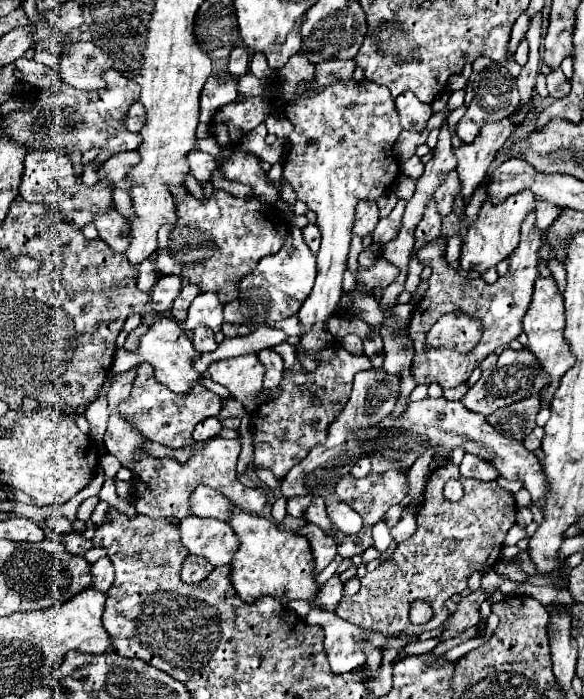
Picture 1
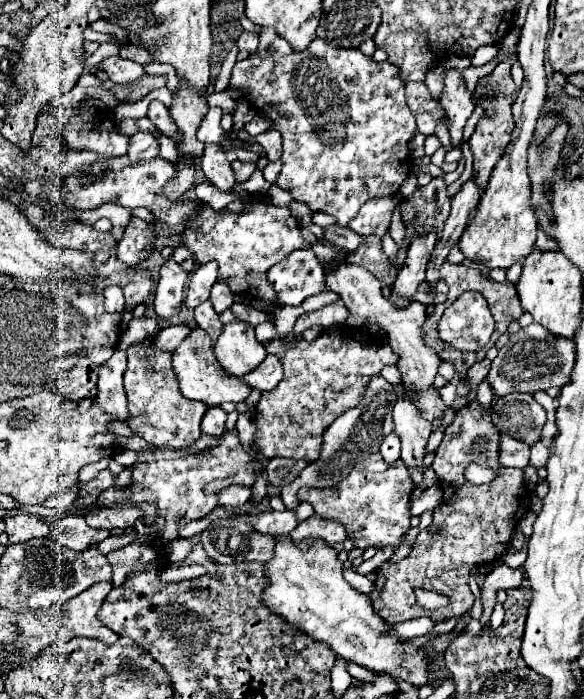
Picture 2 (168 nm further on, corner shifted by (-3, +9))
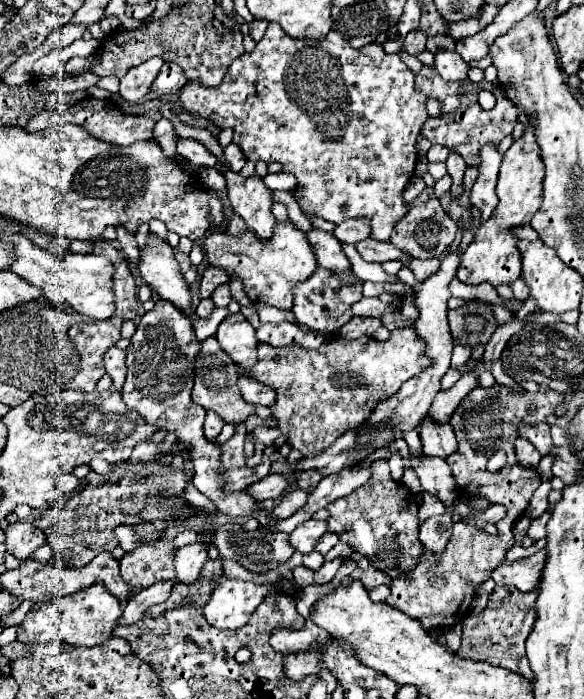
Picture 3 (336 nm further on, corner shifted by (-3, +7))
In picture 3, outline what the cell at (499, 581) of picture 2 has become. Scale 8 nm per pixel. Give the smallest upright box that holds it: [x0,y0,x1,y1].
[492,550,544,592]

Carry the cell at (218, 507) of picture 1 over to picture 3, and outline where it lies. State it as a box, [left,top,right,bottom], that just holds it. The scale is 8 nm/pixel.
[246,474,288,502]

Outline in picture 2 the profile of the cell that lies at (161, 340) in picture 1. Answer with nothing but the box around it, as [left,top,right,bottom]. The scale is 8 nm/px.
[174,328,252,406]

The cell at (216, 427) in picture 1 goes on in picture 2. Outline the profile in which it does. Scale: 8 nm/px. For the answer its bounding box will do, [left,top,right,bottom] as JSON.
[202,408,226,436]

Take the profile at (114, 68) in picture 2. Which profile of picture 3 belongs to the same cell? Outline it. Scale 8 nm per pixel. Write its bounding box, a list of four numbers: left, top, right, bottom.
[120,58,164,102]

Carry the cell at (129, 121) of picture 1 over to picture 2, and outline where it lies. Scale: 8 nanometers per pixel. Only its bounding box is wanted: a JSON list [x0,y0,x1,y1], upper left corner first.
[148,100,176,140]

